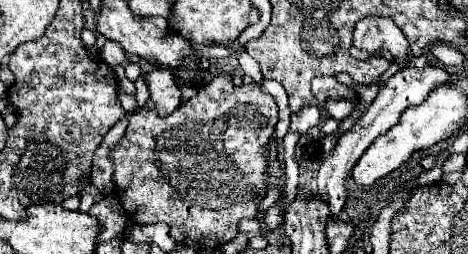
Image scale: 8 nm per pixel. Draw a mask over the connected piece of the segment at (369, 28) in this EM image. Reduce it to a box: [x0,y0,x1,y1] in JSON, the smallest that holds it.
[352,16,410,68]

